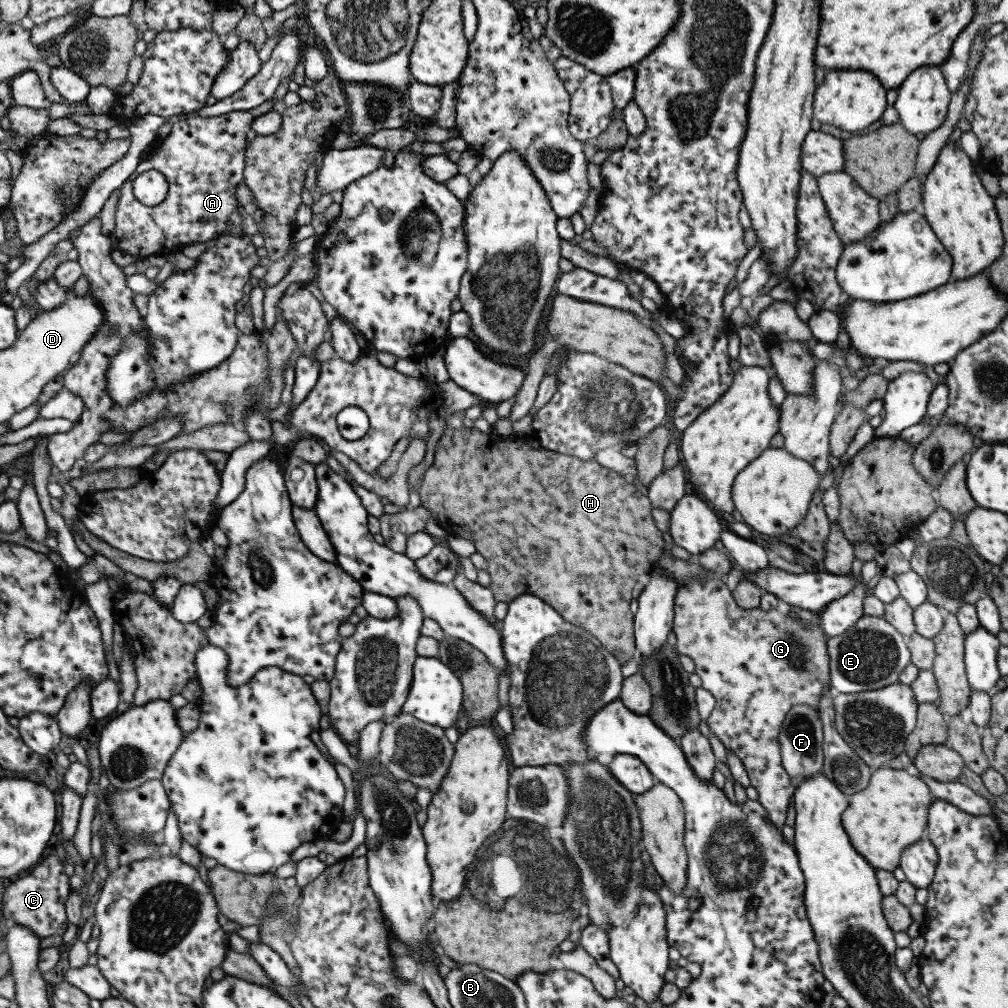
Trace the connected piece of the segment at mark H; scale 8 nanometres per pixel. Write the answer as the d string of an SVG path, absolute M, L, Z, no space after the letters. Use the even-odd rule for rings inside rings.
M473 427L447 428L442 432L434 446L433 464L425 470L423 478L418 486L420 505L431 513L437 524L449 536L460 536L465 540L471 540L475 550L485 559L485 570L490 576L488 588L493 593L496 602L509 604L516 596L532 594L548 604L564 621L578 626L593 635L600 643L603 650L608 650L615 660L624 664L635 657L636 646L633 636L633 615L629 612L631 588L638 576L649 574L652 564L663 553L663 539L661 532L652 521L650 515L651 502L647 495L635 490L627 478L600 466L595 461L584 461L571 455L564 455L555 451L538 448L533 449L528 445L527 438L513 436L502 439L493 433L483 433Z

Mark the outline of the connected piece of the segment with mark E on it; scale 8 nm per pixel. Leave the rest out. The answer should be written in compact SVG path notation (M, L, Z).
M863 615L845 632L828 637L826 644L831 691L844 694L875 691L898 683L899 673L910 662L905 638L882 616Z

